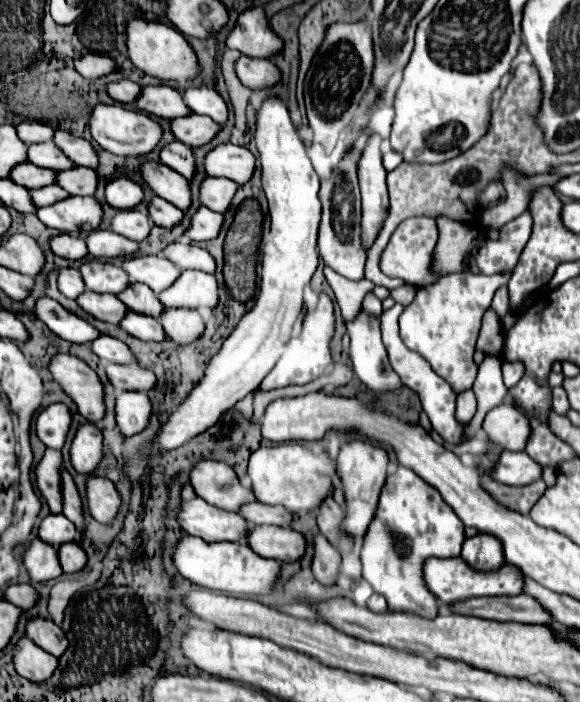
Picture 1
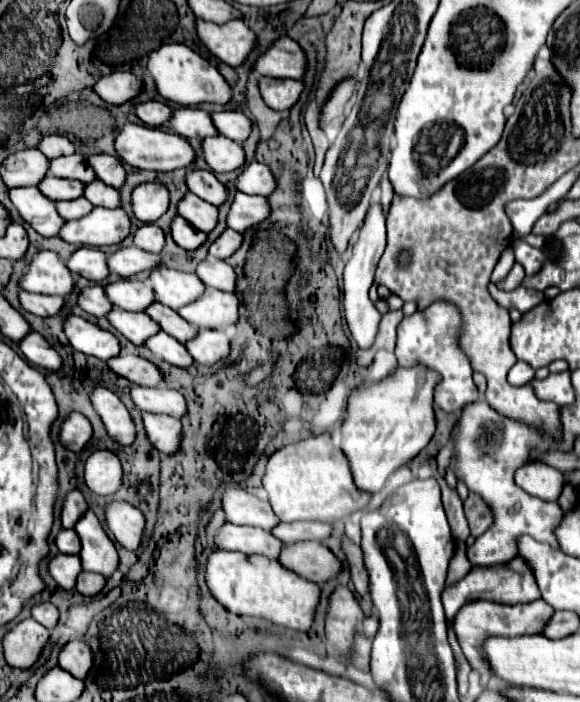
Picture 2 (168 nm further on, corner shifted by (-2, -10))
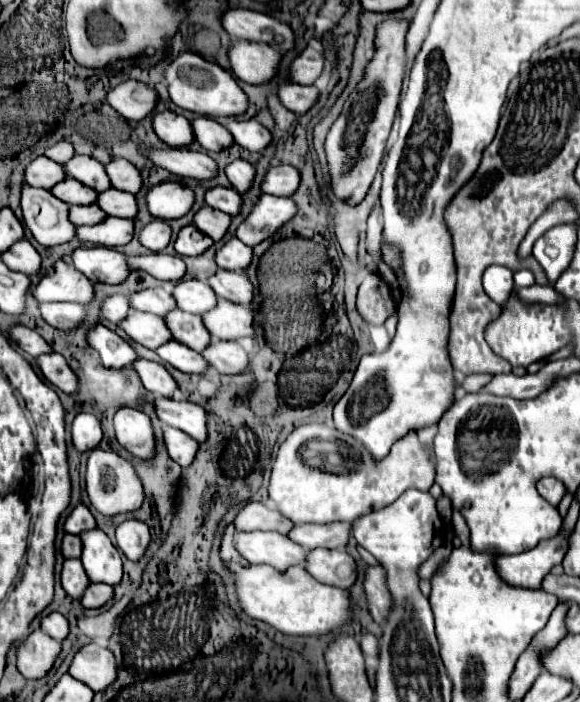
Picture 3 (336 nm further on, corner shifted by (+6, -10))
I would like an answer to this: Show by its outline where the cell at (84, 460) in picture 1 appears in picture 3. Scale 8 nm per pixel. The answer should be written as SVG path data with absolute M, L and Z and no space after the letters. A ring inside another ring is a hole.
M93 449L91 451L91 455L87 459L85 481L87 481L87 495L91 499L91 505L103 515L113 517L117 513L135 511L135 507L141 505L143 485L141 485L137 473L129 465L129 461L125 461L123 457L119 457L113 451L103 451L103 449Z

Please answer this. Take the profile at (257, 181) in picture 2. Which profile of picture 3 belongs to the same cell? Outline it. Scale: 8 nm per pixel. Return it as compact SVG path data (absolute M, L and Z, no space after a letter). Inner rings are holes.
M291 165L269 167L261 181L261 191L269 195L289 197L299 187L299 171Z

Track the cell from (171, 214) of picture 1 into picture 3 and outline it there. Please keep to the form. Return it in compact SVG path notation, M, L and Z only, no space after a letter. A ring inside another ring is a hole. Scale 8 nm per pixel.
M193 225L183 227L175 239L175 251L179 255L201 255L211 245L213 241Z

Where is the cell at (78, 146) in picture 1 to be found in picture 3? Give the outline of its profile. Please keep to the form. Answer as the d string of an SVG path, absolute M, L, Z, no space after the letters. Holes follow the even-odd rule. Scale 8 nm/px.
M113 159L105 165L105 173L111 181L111 187L127 193L137 193L141 187L139 171L125 159Z

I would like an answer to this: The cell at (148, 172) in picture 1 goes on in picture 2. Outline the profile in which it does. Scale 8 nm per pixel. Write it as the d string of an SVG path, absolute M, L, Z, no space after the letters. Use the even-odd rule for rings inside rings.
M187 193L179 203L179 215L185 217L199 231L213 231L219 219L219 209L215 205L205 203L195 193Z

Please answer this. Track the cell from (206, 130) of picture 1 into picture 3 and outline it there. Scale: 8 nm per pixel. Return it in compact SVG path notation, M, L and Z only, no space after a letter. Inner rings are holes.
M235 159L225 167L225 175L239 193L245 193L253 181L255 167L245 159Z

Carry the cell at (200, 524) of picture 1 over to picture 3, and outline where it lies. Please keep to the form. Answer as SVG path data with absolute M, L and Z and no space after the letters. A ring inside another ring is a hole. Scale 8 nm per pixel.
M249 531L235 535L235 549L249 563L269 563L283 571L291 565L303 565L305 549L281 533Z

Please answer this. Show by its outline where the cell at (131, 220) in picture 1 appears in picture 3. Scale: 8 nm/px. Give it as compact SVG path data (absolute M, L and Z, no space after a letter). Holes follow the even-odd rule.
M161 219L147 223L139 231L139 243L143 247L147 247L149 251L163 251L167 247L169 239L171 239L171 227Z

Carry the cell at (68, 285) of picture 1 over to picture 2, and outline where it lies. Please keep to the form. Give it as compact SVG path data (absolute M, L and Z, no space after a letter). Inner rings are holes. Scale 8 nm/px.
M95 285L79 293L79 307L95 317L105 317L113 309L113 303L109 303L109 297L105 295L103 287Z

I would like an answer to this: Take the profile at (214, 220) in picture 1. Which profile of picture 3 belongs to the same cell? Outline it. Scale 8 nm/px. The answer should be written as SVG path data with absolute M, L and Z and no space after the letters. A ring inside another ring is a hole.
M231 237L229 241L223 243L221 249L215 253L215 263L221 269L231 269L231 271L245 271L245 267L251 263L251 247L239 241L237 237Z

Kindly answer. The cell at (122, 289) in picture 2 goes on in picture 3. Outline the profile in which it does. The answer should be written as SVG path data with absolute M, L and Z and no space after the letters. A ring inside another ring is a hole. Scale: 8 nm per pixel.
M143 289L143 291L133 291L125 295L129 301L131 309L153 313L163 317L165 311L173 309L173 297L165 289Z

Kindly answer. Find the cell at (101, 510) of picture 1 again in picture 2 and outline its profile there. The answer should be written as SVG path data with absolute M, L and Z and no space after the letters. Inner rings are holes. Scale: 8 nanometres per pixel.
M111 501L107 505L107 525L115 539L129 551L135 551L141 545L145 533L145 517L143 513L129 505L127 501Z

